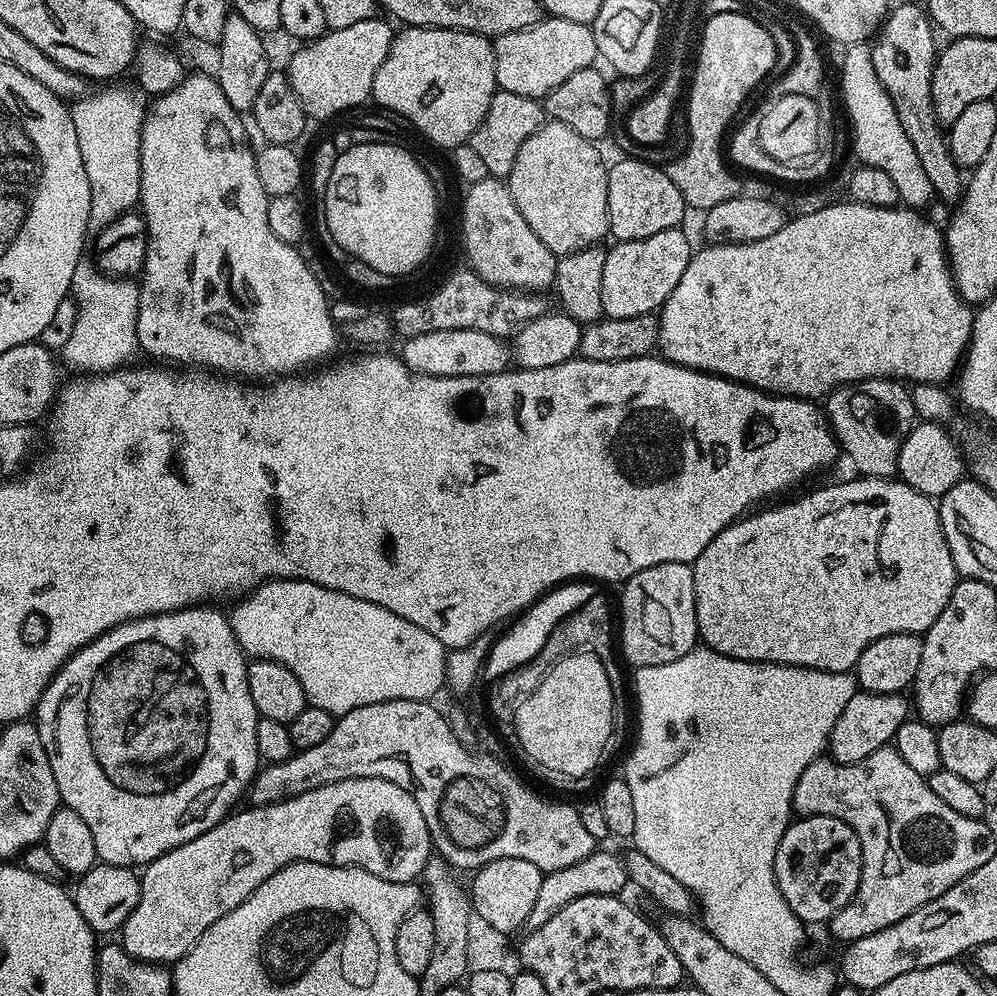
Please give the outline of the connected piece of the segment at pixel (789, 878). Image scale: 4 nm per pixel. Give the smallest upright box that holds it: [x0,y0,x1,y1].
[774,816,862,925]

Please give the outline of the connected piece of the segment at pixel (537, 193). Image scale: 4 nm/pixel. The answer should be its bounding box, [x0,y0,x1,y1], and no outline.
[506,122,609,257]

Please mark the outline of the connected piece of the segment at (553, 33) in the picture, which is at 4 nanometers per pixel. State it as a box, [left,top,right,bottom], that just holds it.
[494,18,598,98]

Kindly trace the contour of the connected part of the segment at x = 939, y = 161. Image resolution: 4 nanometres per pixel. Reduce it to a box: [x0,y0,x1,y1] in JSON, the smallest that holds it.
[871,4,966,205]

